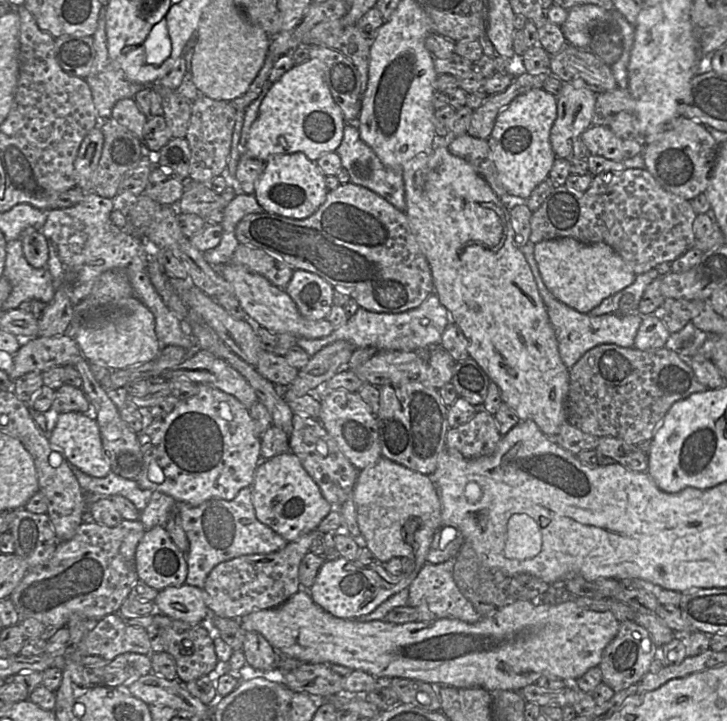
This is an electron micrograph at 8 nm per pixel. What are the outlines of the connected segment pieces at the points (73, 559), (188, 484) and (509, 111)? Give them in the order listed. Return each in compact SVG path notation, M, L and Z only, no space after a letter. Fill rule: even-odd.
M123 519L115 527L83 521L74 537L58 543L51 559L30 569L9 596L20 618L36 619L47 629L59 629L74 614L97 621L117 613L139 580L135 553L145 531L140 520Z
M198 384L196 395L179 401L165 417L147 420L145 428L137 434L143 460L136 483L190 506L198 506L210 499L232 500L242 488L251 487L255 471L263 460L261 439L248 409L234 396L209 384Z
M543 88L531 89L502 109L489 136L488 144L498 177L509 195L528 199L547 176L556 160L550 131L557 117L557 97Z

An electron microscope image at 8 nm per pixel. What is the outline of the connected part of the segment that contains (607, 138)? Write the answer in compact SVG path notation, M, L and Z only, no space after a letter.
M591 126L581 135L591 155L603 156L615 161L623 161L621 139L609 126Z

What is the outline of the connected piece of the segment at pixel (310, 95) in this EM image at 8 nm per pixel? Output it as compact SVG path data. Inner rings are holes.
M317 60L294 65L275 81L262 100L245 145L245 153L265 161L275 154L303 152L311 161L334 152L341 144L345 121Z

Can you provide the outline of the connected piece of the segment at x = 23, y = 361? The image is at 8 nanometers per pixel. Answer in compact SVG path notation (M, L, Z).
M68 335L35 337L23 342L13 356L13 367L8 376L14 381L26 373L74 365L80 359L85 358L75 340Z

